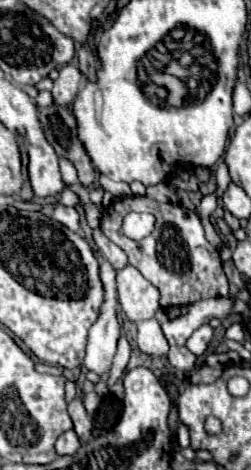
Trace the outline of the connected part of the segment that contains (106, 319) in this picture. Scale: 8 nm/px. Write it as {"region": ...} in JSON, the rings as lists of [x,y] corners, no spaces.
{"region":[[[98,256],[98,260],[100,260],[100,278],[104,282],[106,294],[104,294],[100,316],[88,334],[84,366],[96,372],[98,376],[102,376],[110,372],[112,358],[116,352],[116,342],[120,336],[120,322],[116,318],[116,284],[114,284],[116,272],[102,256]]]}

